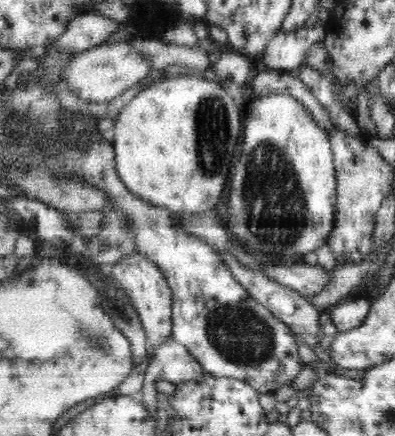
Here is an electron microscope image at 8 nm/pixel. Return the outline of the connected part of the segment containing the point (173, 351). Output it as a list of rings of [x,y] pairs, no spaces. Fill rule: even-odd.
[[[173,336],[165,340],[161,346],[151,350],[151,360],[147,364],[145,378],[143,378],[142,390],[138,398],[149,412],[149,416],[155,420],[157,413],[157,397],[159,396],[155,382],[166,380],[171,384],[196,381],[205,374],[199,362],[190,355]]]

